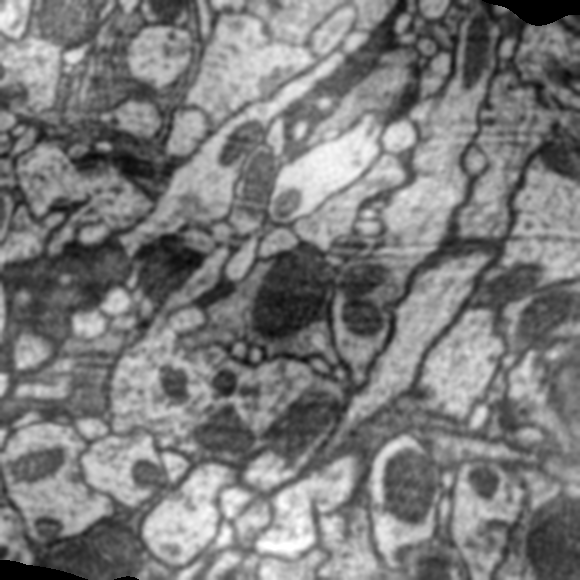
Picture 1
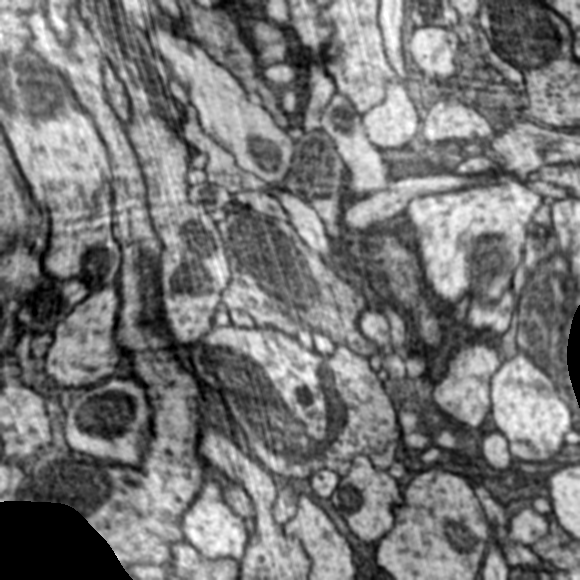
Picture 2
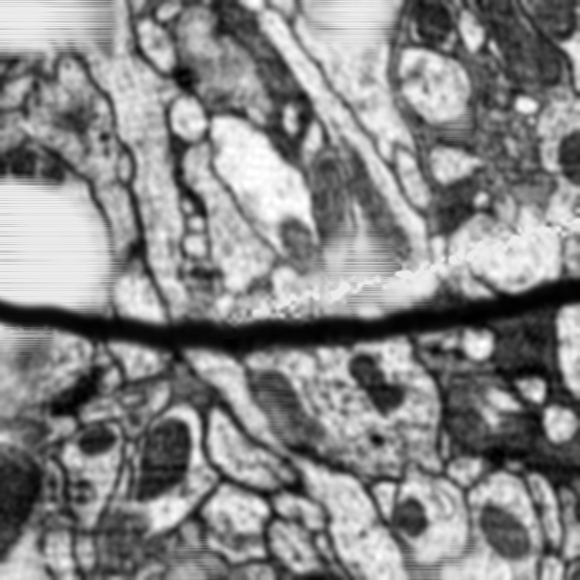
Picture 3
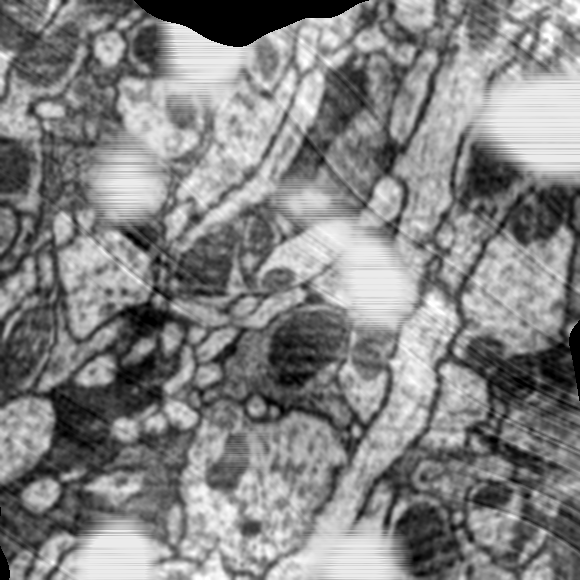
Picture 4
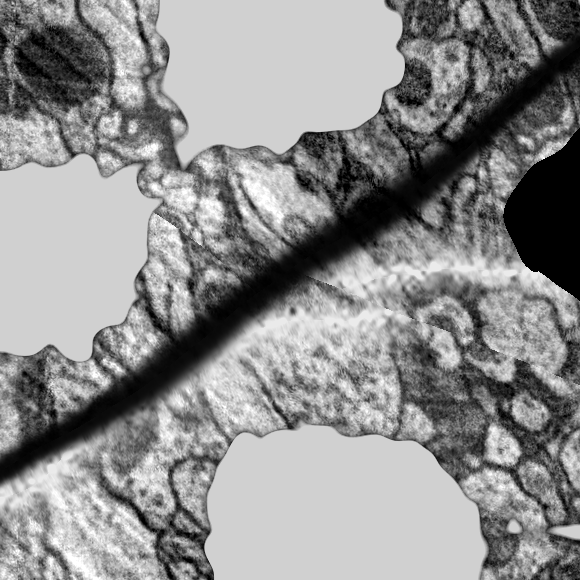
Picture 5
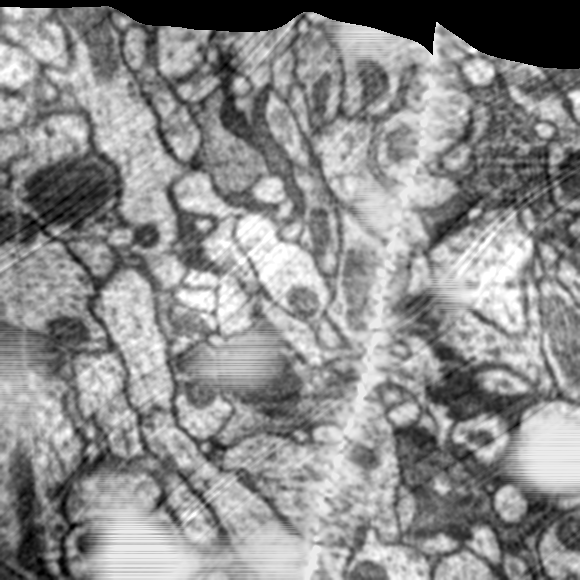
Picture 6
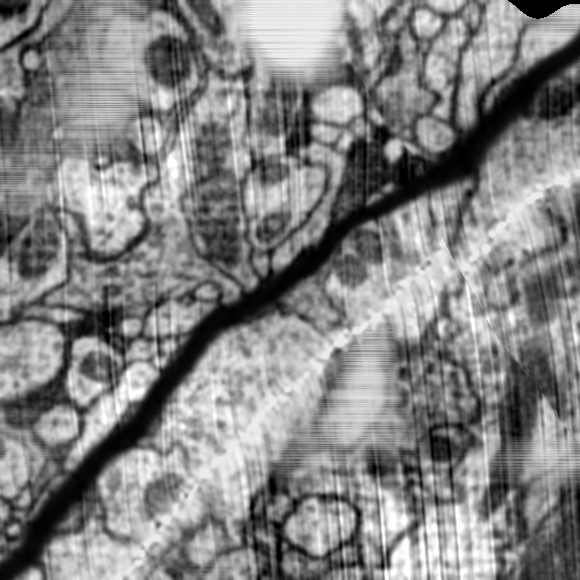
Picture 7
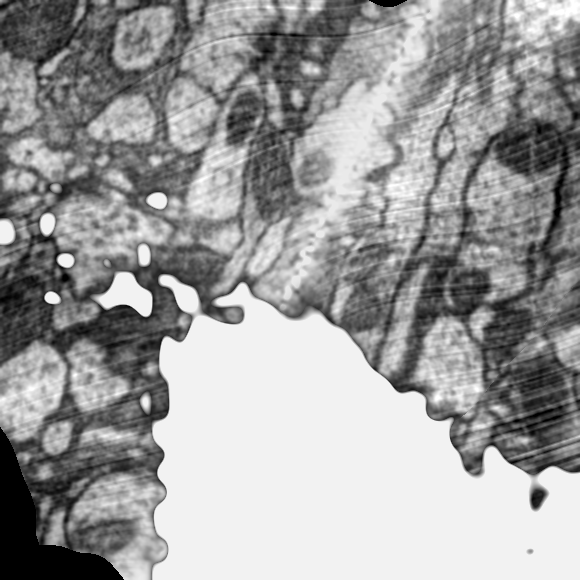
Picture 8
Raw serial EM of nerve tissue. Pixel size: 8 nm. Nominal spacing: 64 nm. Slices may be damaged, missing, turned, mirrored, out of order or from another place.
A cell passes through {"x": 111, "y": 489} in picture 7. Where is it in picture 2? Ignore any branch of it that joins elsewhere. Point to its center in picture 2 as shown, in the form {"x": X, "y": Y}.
{"x": 365, "y": 497}

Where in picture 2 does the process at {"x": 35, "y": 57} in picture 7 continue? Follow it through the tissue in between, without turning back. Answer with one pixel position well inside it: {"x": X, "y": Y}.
{"x": 506, "y": 69}

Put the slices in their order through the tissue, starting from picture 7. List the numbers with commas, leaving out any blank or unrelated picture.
7, 5, 6, 4, 3, 1, 8, 2

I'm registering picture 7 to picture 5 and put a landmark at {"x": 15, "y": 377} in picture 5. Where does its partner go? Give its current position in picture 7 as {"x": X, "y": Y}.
{"x": 562, "y": 394}

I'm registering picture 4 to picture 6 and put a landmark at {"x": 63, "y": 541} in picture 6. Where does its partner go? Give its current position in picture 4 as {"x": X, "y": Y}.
{"x": 519, "y": 491}

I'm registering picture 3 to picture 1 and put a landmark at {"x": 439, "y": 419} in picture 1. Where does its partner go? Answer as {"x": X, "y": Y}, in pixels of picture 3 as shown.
{"x": 148, "y": 388}

